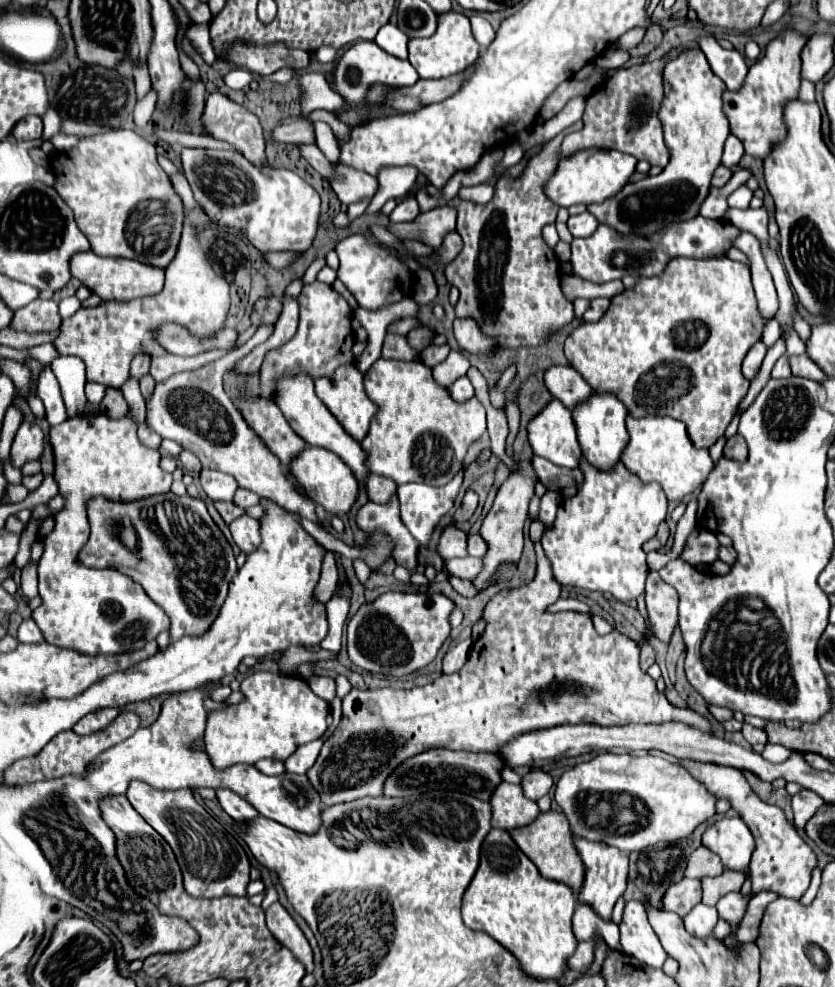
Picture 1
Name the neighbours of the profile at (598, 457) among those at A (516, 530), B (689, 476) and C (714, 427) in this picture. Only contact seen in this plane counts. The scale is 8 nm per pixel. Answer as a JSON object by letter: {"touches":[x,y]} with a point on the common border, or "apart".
{"A":"apart","B":{"touches":[628,437]},"C":{"touches":[616,396]}}

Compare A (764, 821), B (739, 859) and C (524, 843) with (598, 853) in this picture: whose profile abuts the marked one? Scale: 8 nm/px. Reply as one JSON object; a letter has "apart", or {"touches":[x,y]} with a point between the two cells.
{"A":"apart","B":"apart","C":{"touches":[582,864]}}

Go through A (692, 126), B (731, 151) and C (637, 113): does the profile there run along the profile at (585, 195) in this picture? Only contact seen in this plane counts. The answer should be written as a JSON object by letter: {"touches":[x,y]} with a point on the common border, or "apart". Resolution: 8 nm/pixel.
{"A":{"touches":[609,196]},"B":"apart","C":{"touches":[601,148]}}

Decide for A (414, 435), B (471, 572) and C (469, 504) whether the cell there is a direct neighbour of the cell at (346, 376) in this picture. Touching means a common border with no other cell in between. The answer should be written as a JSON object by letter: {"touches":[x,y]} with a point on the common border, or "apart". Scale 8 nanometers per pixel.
{"A":{"touches":[370,400]},"B":"apart","C":"apart"}

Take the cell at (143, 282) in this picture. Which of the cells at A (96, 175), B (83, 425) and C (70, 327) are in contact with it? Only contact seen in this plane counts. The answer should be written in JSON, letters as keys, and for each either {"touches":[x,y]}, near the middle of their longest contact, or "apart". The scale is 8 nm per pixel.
{"A":{"touches":[127,258]},"B":"apart","C":{"touches":[141,296]}}

